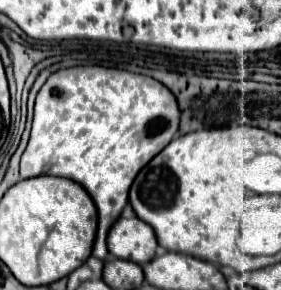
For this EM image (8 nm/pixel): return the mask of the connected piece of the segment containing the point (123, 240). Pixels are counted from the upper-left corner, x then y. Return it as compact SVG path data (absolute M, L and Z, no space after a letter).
M121 216L109 230L107 248L117 258L131 260L135 264L147 264L155 256L157 240L153 228L137 216Z

